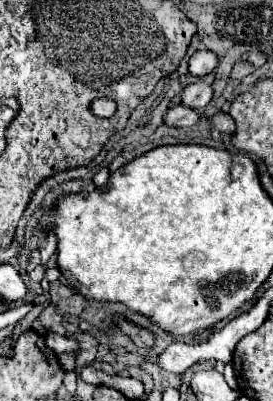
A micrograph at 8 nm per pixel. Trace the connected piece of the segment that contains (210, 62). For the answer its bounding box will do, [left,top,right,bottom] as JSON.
[190,50,218,78]

